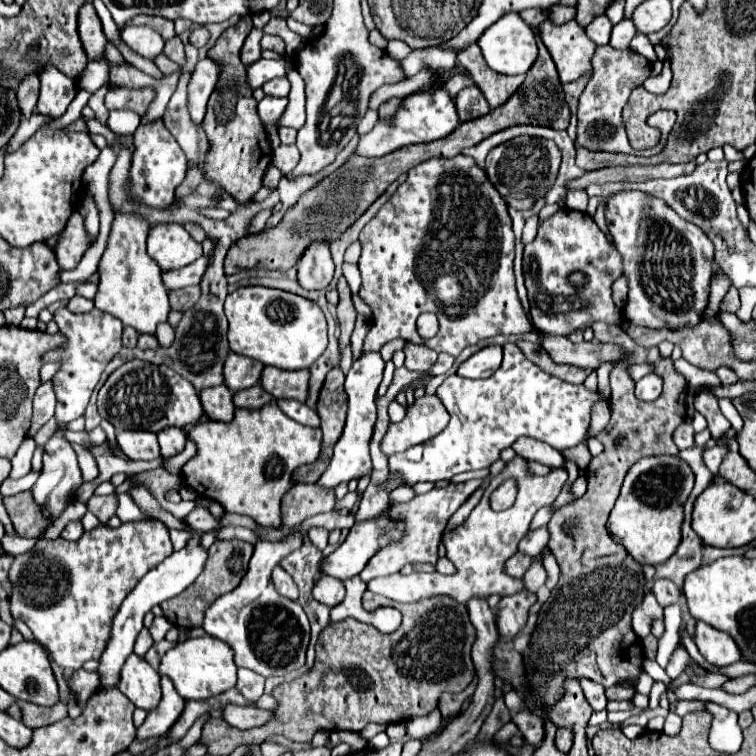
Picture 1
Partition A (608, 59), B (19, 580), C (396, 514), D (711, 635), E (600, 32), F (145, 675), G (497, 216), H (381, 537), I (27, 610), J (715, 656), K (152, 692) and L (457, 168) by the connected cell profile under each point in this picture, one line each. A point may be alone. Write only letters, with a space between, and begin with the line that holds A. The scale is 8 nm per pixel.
A
B I
C
D J
E
F K
G L
H

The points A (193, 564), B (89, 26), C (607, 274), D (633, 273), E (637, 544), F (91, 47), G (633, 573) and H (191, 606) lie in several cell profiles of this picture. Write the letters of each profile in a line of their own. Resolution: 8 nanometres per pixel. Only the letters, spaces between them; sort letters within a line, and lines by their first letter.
A
B F
C
D
E
G
H

